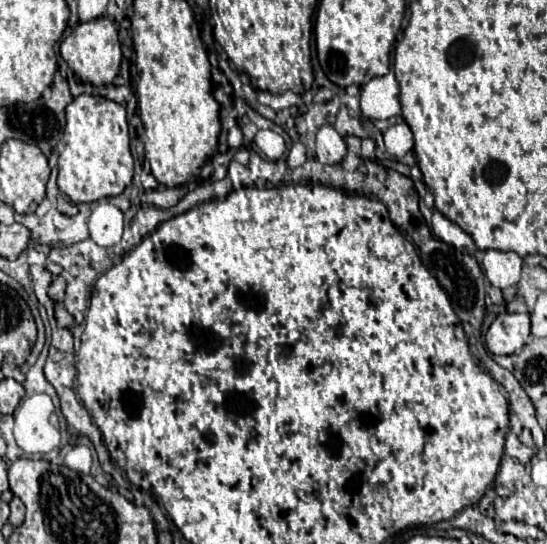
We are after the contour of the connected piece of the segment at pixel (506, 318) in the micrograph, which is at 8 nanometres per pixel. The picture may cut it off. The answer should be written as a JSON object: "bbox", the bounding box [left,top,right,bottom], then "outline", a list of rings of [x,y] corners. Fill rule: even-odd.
{"bbox":[486,314,530,354],"outline":[[[498,314],[486,332],[486,348],[490,354],[516,354],[530,336],[530,314]]]}

